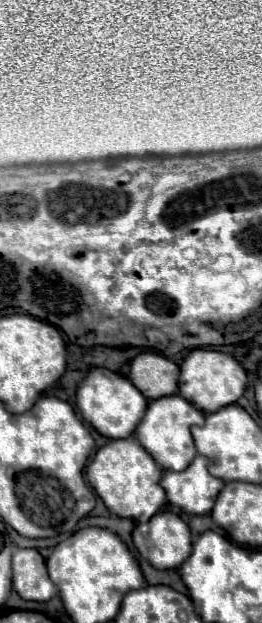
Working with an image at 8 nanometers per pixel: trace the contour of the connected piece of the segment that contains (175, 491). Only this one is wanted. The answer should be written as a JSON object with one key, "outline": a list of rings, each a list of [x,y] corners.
{"outline":[[[196,456],[182,472],[164,472],[160,484],[166,490],[170,504],[198,516],[212,512],[212,504],[216,502],[220,488],[224,488],[224,482],[208,472],[208,460],[204,456]]]}

